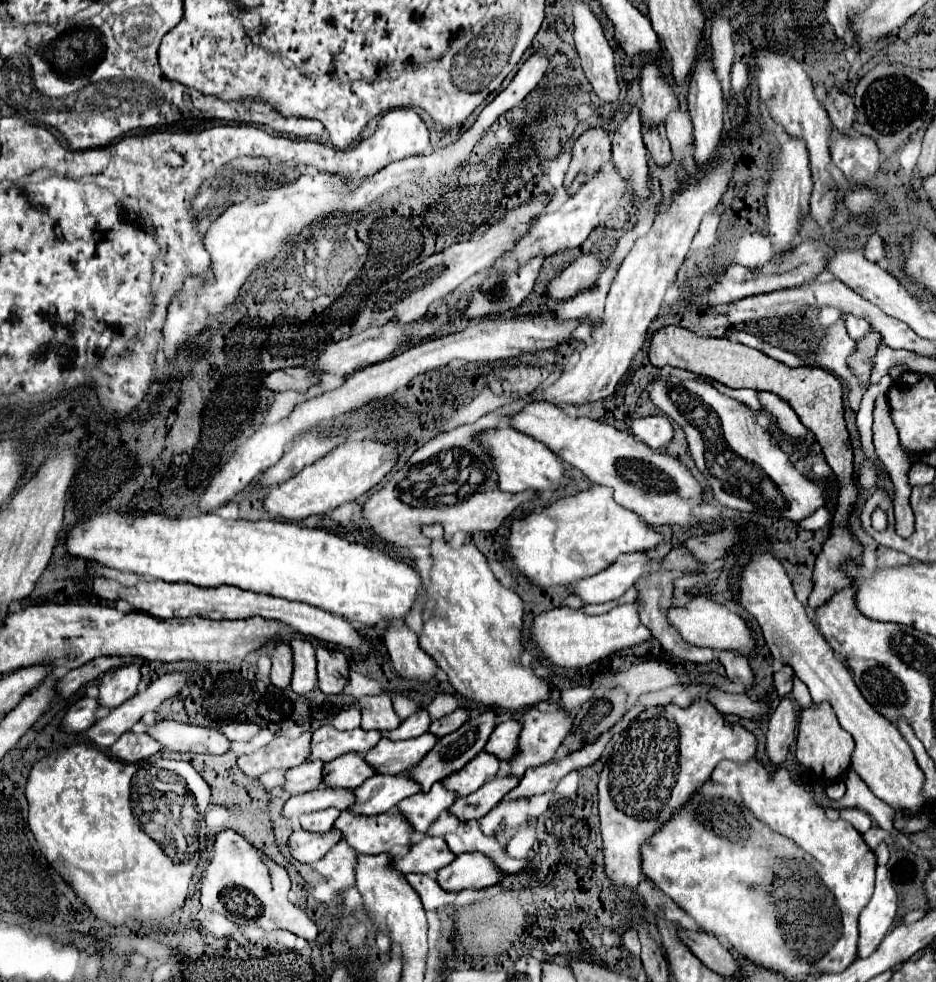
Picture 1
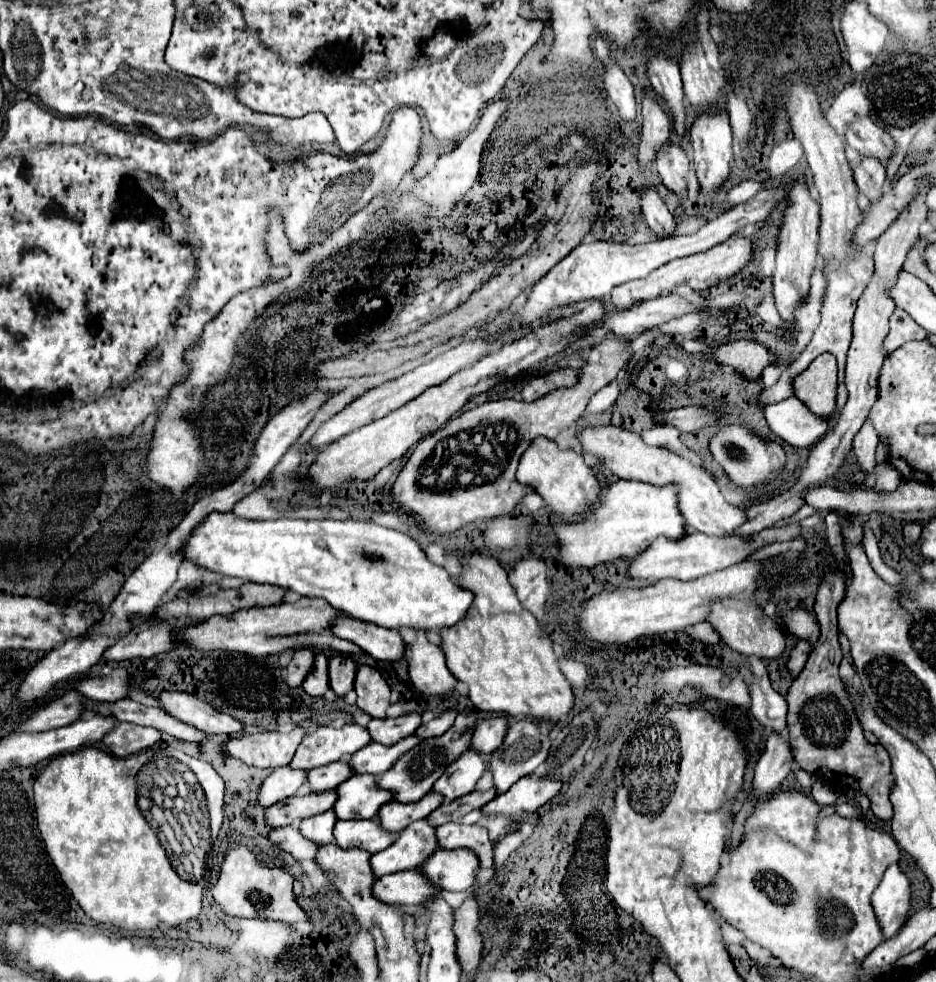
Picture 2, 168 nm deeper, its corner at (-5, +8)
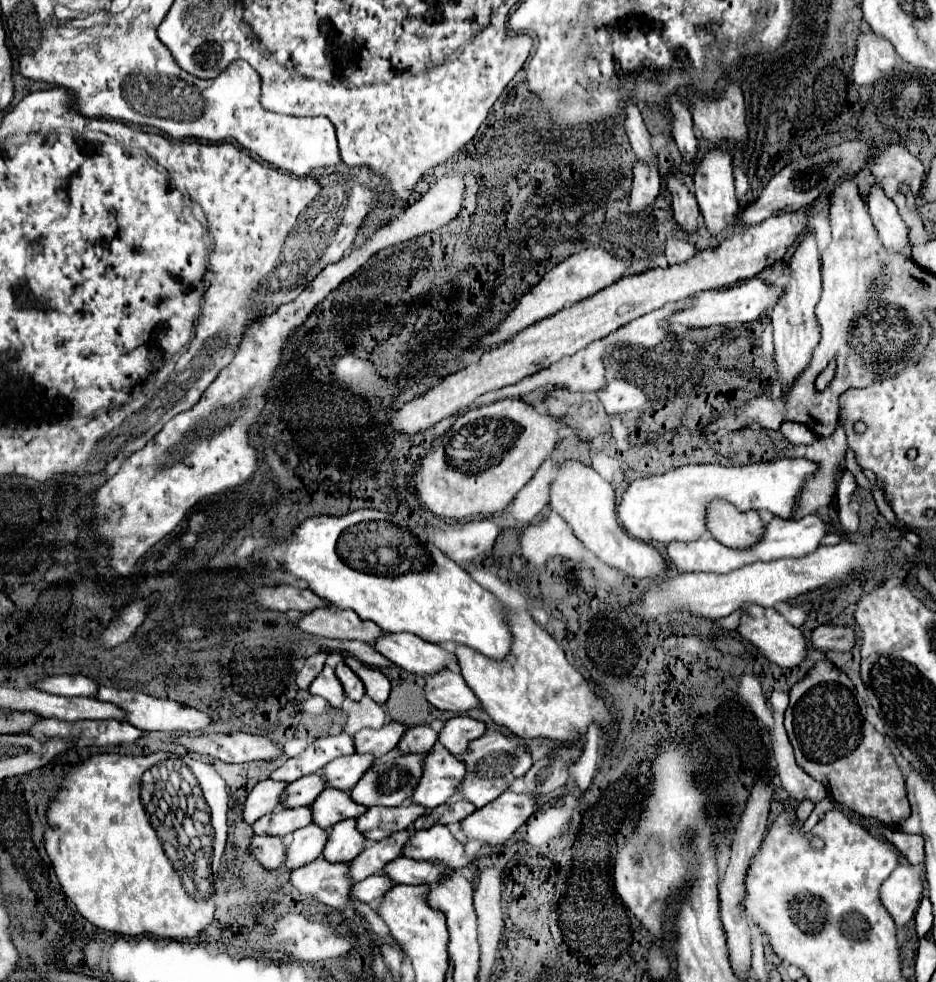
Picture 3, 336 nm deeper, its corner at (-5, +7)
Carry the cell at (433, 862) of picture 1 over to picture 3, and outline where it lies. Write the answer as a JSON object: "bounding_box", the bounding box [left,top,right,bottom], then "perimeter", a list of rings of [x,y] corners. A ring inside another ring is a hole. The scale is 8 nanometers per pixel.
{"bounding_box":[351,828,415,882],"perimeter":[[[407,828],[407,830],[395,832],[393,836],[387,836],[385,840],[371,842],[361,852],[361,856],[351,860],[351,876],[353,876],[353,880],[359,882],[359,880],[365,880],[367,876],[383,872],[383,868],[389,862],[393,862],[395,858],[401,856],[401,852],[403,852],[405,844],[411,840],[413,832],[415,832],[413,828]]]}

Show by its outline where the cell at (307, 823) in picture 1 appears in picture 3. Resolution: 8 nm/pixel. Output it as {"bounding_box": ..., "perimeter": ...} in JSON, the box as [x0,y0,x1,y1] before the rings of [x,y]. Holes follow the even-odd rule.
{"bounding_box":[285,824,329,870],"perimeter":[[[309,824],[309,826],[293,832],[291,844],[287,848],[287,860],[285,860],[287,868],[295,870],[295,868],[319,858],[325,850],[327,838],[329,838],[329,830],[325,830],[317,824]]]}

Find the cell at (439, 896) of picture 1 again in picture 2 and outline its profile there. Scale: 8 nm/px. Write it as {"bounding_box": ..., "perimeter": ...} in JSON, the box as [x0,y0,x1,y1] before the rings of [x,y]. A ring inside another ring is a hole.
{"bounding_box":[371,869,441,905],"perimeter":[[[417,869],[383,875],[371,887],[373,897],[389,905],[423,905],[425,899],[439,893],[441,889],[425,881]]]}

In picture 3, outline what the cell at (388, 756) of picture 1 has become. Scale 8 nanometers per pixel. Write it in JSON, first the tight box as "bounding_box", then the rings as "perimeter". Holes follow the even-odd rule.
{"bounding_box":[321,754,375,790],"perimeter":[[[351,754],[351,756],[341,756],[333,762],[329,762],[321,774],[327,780],[327,786],[341,788],[341,790],[351,790],[353,784],[361,780],[361,776],[373,766],[375,756],[373,754]]]}

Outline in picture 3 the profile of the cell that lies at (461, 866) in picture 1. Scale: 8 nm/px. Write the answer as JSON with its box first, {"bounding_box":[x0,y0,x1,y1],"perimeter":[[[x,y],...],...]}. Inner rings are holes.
{"bounding_box":[385,856,447,884],"perimeter":[[[401,856],[397,860],[393,860],[393,864],[385,866],[385,874],[395,882],[395,884],[437,884],[445,874],[447,874],[447,866],[443,864],[435,864],[435,862],[427,862],[427,860],[411,860],[407,856]]]}

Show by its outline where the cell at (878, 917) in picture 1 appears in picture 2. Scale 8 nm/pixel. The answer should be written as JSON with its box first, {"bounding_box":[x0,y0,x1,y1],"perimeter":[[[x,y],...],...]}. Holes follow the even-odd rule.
{"bounding_box":[873,864,911,939],"perimeter":[[[892,864],[891,867],[887,867],[881,883],[873,891],[873,909],[883,927],[885,939],[891,939],[903,927],[909,915],[909,905],[911,881],[899,869],[898,864]]]}

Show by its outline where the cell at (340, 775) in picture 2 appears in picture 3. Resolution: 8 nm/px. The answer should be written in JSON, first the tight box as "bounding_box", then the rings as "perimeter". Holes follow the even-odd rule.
{"bounding_box":[281,774,327,808],"perimeter":[[[321,774],[303,776],[301,780],[295,780],[293,784],[287,786],[285,796],[281,796],[281,802],[291,808],[313,804],[315,798],[325,790],[325,786],[327,786],[327,780],[323,780]]]}

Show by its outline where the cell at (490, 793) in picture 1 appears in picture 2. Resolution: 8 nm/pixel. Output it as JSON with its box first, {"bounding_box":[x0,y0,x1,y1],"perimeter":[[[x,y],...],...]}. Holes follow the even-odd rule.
{"bounding_box":[429,789,495,827],"perimeter":[[[489,789],[485,793],[479,793],[479,791],[473,791],[473,793],[467,793],[459,799],[453,799],[453,801],[447,801],[443,803],[441,807],[437,807],[433,811],[433,815],[429,815],[429,825],[433,827],[439,827],[443,823],[449,823],[449,821],[459,821],[465,813],[473,811],[473,809],[481,809],[485,803],[489,803],[493,797],[495,797],[495,789]]]}

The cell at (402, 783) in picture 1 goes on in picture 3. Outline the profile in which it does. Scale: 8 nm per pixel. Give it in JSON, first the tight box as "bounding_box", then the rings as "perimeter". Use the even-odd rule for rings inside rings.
{"bounding_box":[313,788,367,828],"perimeter":[[[325,788],[313,802],[313,822],[321,828],[331,828],[341,820],[359,818],[367,812],[367,806],[353,802],[349,792],[339,788]]]}

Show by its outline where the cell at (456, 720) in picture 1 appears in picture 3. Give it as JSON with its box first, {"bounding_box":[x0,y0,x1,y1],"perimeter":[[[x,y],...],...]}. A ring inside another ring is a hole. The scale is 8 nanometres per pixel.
{"bounding_box":[399,726,437,754],"perimeter":[[[413,726],[401,738],[399,750],[409,754],[421,754],[429,752],[435,742],[437,742],[437,732],[431,726]]]}

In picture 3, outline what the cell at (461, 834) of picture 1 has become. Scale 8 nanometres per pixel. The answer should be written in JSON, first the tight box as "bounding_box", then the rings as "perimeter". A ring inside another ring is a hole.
{"bounding_box":[403,824,473,870],"perimeter":[[[443,824],[415,832],[413,840],[409,840],[405,846],[403,856],[409,856],[413,860],[439,860],[453,870],[459,870],[461,866],[469,866],[473,862],[473,858],[467,856],[465,846],[455,840],[455,836]]]}

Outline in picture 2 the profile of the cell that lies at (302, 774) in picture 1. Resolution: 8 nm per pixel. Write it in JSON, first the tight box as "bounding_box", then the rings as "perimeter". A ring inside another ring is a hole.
{"bounding_box":[259,767,305,809],"perimeter":[[[281,767],[263,781],[259,791],[259,805],[267,809],[287,797],[293,797],[303,783],[305,783],[305,771]]]}

